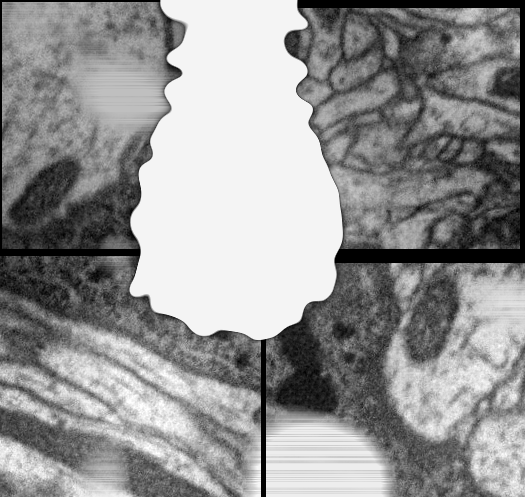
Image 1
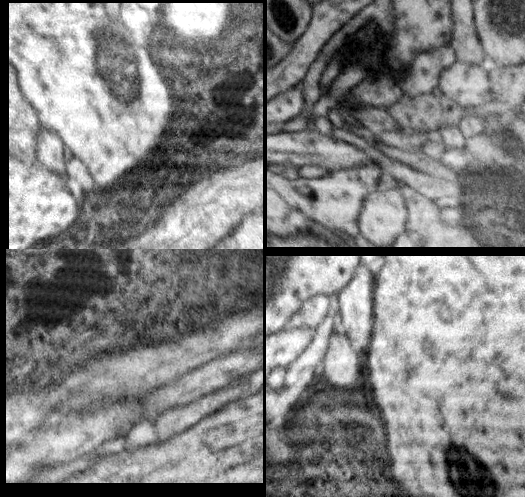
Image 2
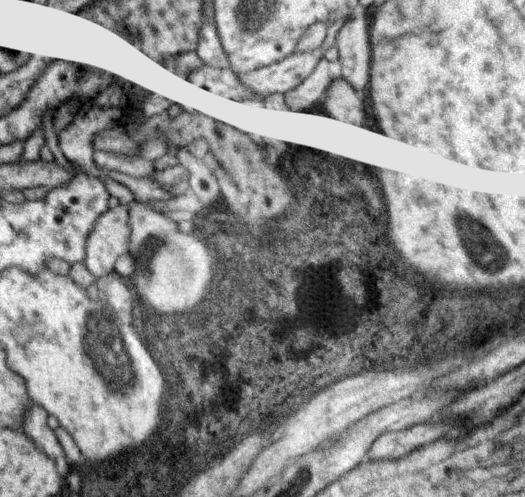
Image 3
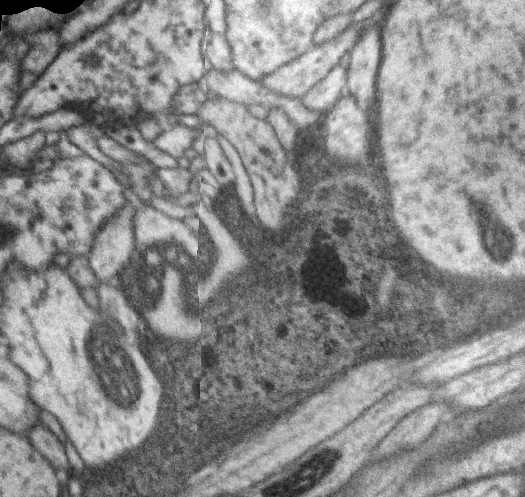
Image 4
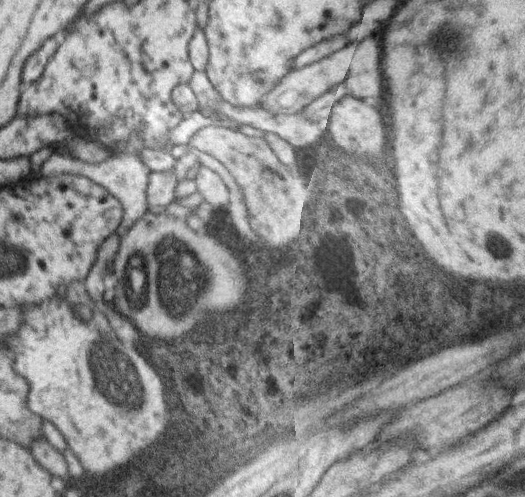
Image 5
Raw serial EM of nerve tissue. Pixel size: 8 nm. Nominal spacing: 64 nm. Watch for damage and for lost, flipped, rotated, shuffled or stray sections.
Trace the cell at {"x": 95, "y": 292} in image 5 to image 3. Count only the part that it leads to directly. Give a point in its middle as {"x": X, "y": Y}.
{"x": 111, "y": 238}

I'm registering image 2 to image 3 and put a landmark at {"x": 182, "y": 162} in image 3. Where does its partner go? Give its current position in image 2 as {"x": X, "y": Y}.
{"x": 452, "y": 147}

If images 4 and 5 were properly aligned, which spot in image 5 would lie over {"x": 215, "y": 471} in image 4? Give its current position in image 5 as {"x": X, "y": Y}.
{"x": 213, "y": 495}

